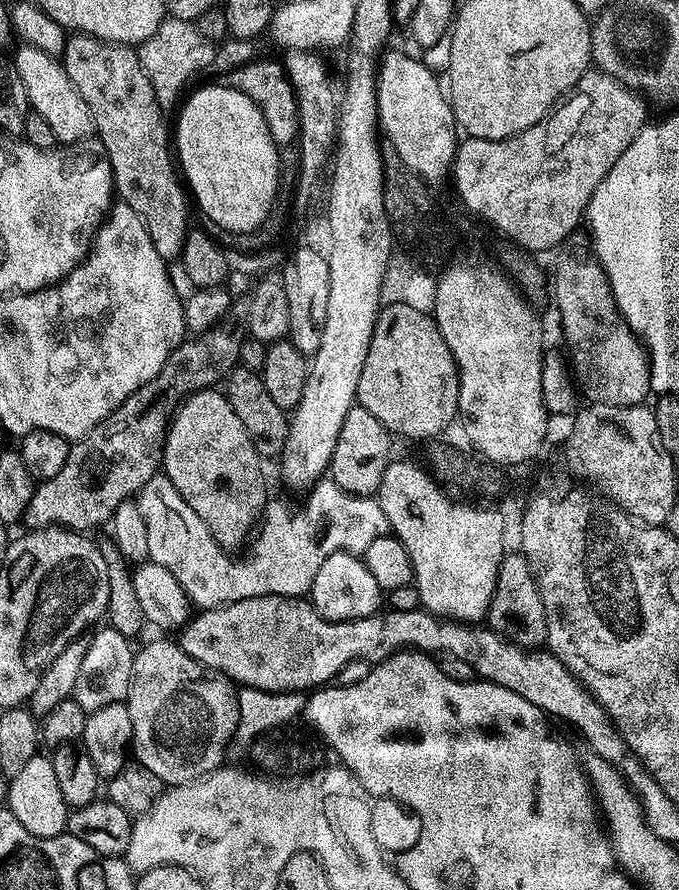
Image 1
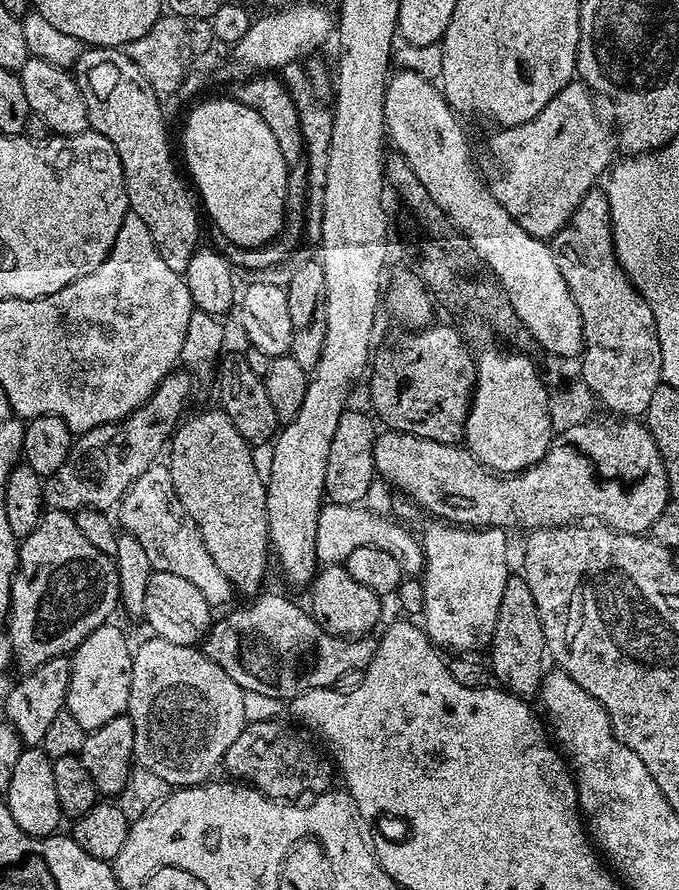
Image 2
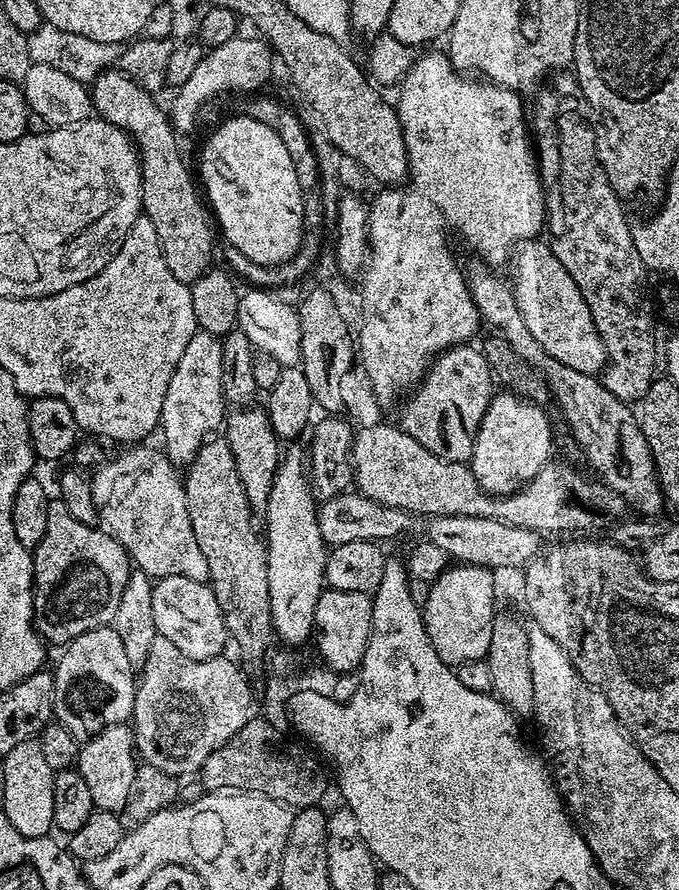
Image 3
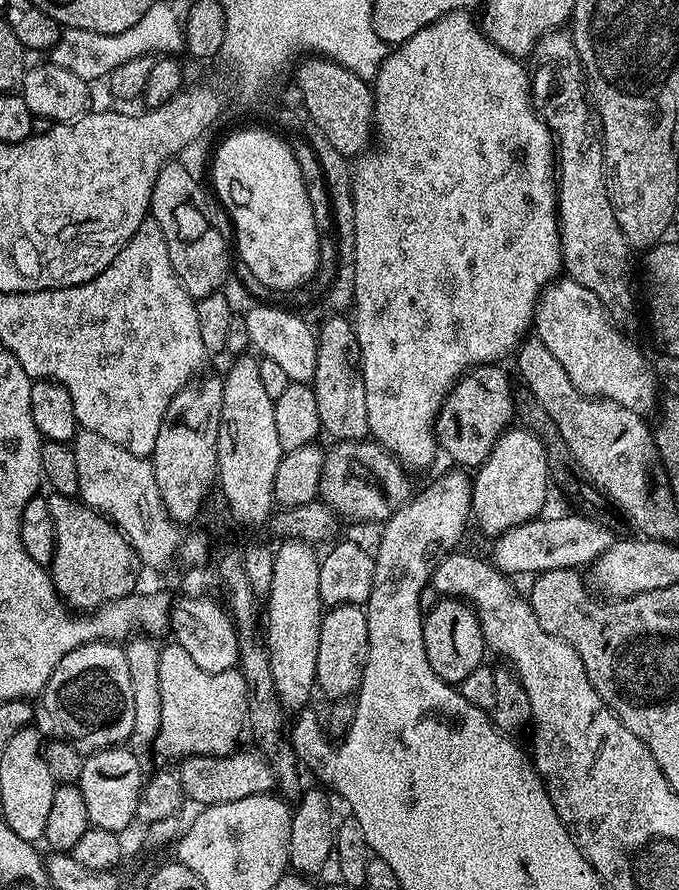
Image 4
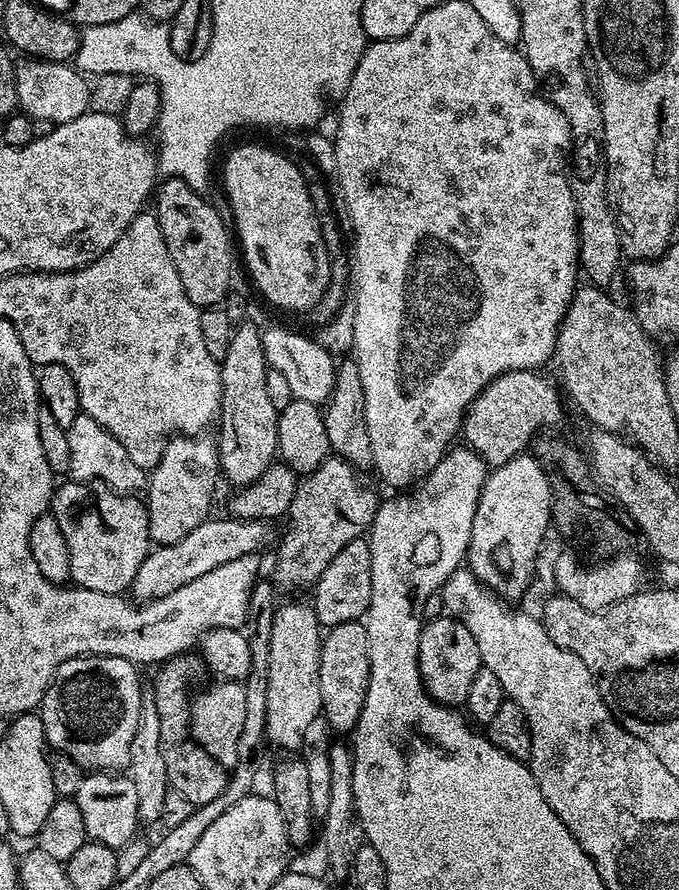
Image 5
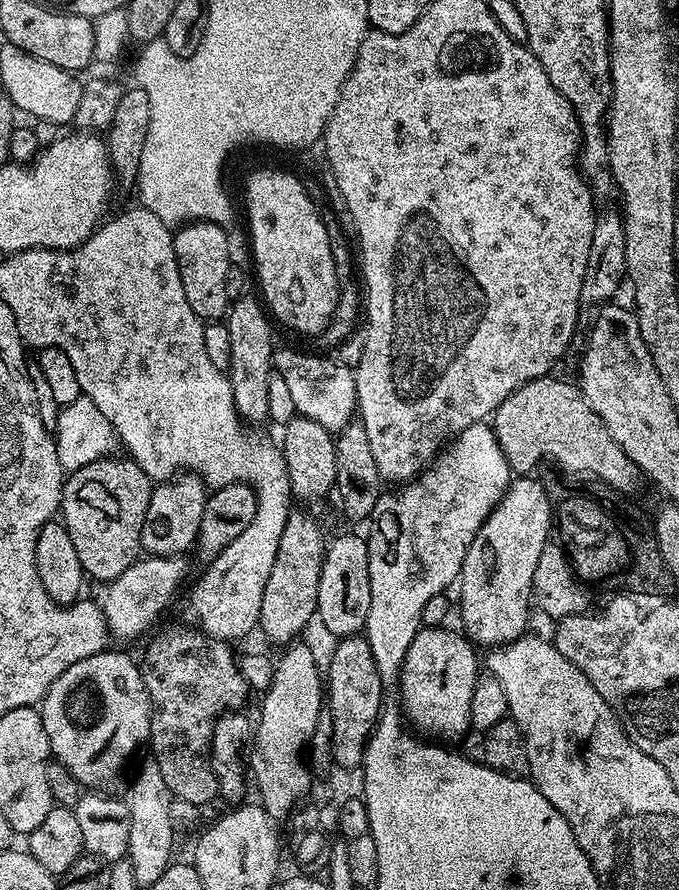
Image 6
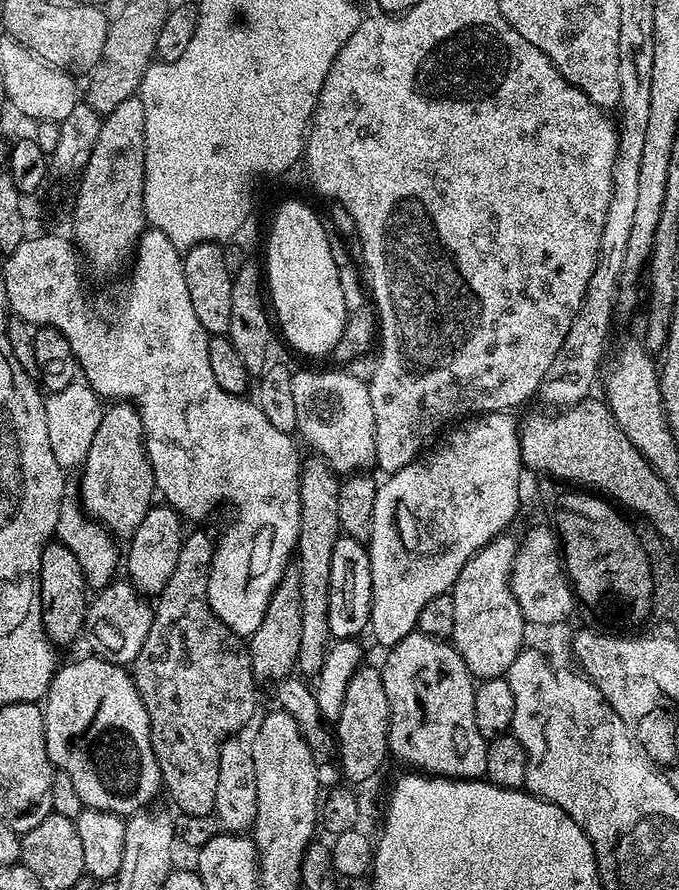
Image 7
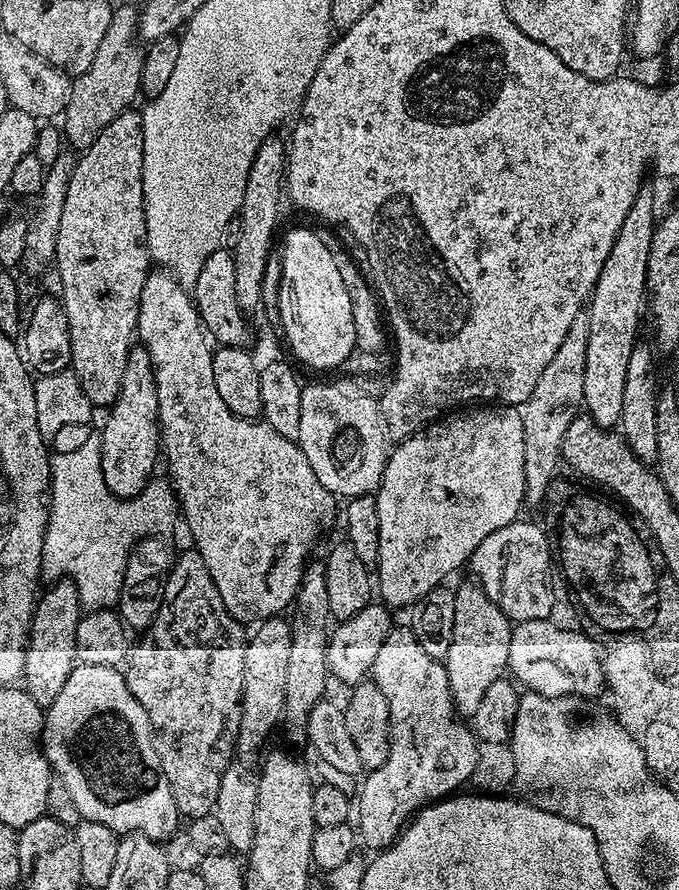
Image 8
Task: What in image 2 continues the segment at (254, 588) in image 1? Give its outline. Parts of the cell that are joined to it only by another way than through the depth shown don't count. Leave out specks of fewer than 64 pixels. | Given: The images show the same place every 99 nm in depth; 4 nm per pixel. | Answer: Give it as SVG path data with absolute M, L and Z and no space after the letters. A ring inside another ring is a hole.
M167 463L151 464L137 480L130 485L124 499L118 505L119 523L123 531L129 532L146 549L150 558L150 566L157 572L165 571L186 578L202 592L206 602L211 606L224 604L234 596L232 583L214 566L214 558L210 558L210 550L206 550L206 542L202 542L202 534L186 514L186 506L178 502L178 494L174 490L174 482L170 478ZM331 502L325 503L324 507L320 509L320 513L318 514L318 534L316 535L317 561L319 561L321 565L335 564L337 562L347 562L347 560L350 558L350 554L354 554L354 550L358 550L358 546L374 546L378 550L386 550L386 554L391 554L391 556L398 561L398 566L402 566L402 570L409 577L412 577L412 578L419 577L424 570L424 548L422 545L420 545L419 539L417 539L415 535L412 537L411 534L408 533L407 530L404 529L402 525L395 524L395 522L400 523L400 522L397 522L395 519L392 519L393 520L392 521L386 516L379 516L378 513L371 512L370 509L364 508L364 507L368 507L368 506L361 506L360 504L334 504Z

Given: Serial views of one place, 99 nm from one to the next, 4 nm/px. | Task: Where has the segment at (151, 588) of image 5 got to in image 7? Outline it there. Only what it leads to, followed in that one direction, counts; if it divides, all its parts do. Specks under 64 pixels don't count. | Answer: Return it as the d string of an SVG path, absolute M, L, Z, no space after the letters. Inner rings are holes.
M124 578L113 579L95 595L89 599L84 615L82 640L88 643L87 651L98 660L131 666L134 658L138 658L138 650L142 650L142 642L146 642L146 634L150 634L153 605L142 598L136 587Z

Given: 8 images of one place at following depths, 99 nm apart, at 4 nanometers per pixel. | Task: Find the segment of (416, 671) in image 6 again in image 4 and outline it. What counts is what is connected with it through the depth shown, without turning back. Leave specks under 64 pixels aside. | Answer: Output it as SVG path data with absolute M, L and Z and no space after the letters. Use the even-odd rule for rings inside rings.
M440 598L437 605L424 616L424 641L426 642L426 658L430 658L430 666L434 674L447 684L458 686L470 670L485 663L486 645L480 620L471 604L455 598Z

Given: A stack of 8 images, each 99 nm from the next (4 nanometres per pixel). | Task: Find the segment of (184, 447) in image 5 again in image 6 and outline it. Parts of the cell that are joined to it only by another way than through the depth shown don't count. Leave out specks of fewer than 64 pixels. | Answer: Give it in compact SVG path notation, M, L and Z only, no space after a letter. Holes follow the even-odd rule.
M187 470L170 480L157 483L152 489L150 506L146 506L146 522L142 522L141 549L150 556L178 556L187 553L195 545L196 535L202 526L205 499L204 481Z

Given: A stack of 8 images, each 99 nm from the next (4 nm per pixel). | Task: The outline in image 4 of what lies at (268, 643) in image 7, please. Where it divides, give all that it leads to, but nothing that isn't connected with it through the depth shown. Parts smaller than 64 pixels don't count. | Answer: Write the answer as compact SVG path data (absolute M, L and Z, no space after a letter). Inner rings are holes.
M337 440L331 446L324 458L319 499L337 517L383 522L413 495L414 487L408 481L409 473L404 465L375 440Z

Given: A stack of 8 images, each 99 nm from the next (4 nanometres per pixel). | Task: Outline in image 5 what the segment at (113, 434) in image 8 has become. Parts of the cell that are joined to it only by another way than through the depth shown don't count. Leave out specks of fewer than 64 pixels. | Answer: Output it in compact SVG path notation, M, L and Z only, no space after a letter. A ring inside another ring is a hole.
M69 479L67 483L53 491L50 514L58 518L58 526L62 526L62 534L66 534L66 546L70 550L71 583L78 588L98 590L107 596L127 593L134 582L134 574L138 574L138 566L142 566L150 551L145 501L132 494L116 492L99 482Z

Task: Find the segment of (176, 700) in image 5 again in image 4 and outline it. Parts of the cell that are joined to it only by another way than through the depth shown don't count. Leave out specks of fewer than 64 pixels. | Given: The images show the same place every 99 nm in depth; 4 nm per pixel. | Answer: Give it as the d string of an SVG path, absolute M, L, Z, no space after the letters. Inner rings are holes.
M233 751L227 756L185 755L178 764L180 785L185 797L194 802L202 802L207 806L209 804L238 802L238 798L250 798L251 796L271 793L276 788L276 779L272 773L272 768L264 761L259 751L240 751Z

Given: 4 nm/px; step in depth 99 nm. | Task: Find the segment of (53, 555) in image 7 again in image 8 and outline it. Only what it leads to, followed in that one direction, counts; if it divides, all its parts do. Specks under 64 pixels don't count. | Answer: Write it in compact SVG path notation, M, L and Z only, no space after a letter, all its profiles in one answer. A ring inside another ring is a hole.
M61 578L51 585L48 593L41 595L36 602L36 611L32 613L32 628L28 632L28 643L24 649L23 687L38 702L42 709L50 705L62 694L66 680L76 669L76 647L74 634L78 634L78 622L82 615L80 595L72 581Z

